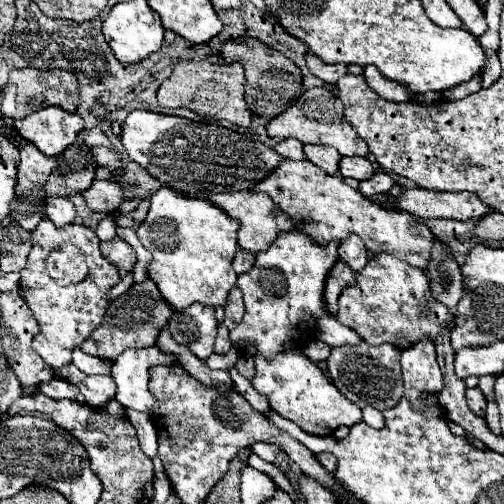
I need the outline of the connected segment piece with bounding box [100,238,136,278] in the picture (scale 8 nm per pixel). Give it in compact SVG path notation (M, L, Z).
M114 238L114 240L110 240L110 242L102 242L102 244L100 244L100 252L102 252L108 260L112 260L112 264L118 266L122 278L124 278L128 272L132 272L134 266L136 266L136 254L134 254L132 246L128 246L128 244L126 244L124 240L120 240L120 238Z

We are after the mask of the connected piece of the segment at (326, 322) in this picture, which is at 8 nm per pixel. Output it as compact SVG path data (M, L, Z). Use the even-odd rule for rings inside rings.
M334 316L332 318L322 318L318 322L318 340L324 340L330 346L356 346L362 344L362 336L356 334L352 328L340 324Z

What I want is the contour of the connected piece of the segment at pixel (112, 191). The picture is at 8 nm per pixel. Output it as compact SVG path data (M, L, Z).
M94 180L92 186L84 192L84 200L94 212L114 214L120 208L124 196L120 194L120 186L116 186L116 182Z

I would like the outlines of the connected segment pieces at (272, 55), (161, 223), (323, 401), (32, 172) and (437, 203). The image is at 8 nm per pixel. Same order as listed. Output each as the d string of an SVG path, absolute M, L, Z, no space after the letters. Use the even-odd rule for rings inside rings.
M234 38L234 40L226 40L220 56L224 58L226 64L232 62L240 62L244 66L246 72L246 104L248 108L270 120L276 114L282 114L284 110L288 110L288 106L292 106L292 102L296 102L296 98L302 94L302 72L278 50L262 44L256 38Z
M168 186L156 190L148 216L138 228L138 238L152 252L148 278L156 282L172 308L184 310L194 302L226 306L226 296L238 280L232 268L234 254L238 252L238 224L238 220L228 218L222 208L208 200L184 198Z
M286 350L278 354L272 362L266 358L256 360L256 376L252 380L254 388L268 398L270 408L280 416L296 422L302 430L314 436L330 436L338 426L354 426L362 420L362 410L350 402L314 364L302 350Z
M20 134L6 136L20 150L20 184L16 186L16 206L12 206L10 216L26 230L34 230L44 218L44 198L42 192L50 172L58 164L58 156L44 156L32 142L26 142ZM20 142L24 142L20 146Z
M412 188L412 190L406 190L396 200L388 200L384 194L384 196L378 196L376 202L380 202L382 206L394 206L394 208L406 210L412 216L422 218L422 220L428 220L428 218L478 220L490 212L490 206L486 206L476 194L470 194L470 192L450 194L450 192Z

